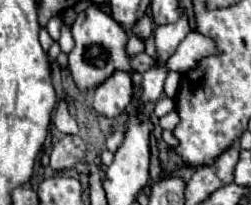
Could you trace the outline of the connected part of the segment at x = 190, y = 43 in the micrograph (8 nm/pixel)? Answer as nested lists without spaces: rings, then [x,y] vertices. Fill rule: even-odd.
[[[190,30],[188,36],[180,42],[178,50],[166,60],[166,70],[176,70],[180,74],[196,68],[196,64],[202,58],[220,54],[220,50],[216,48],[216,42],[210,36],[204,36],[196,30]]]

